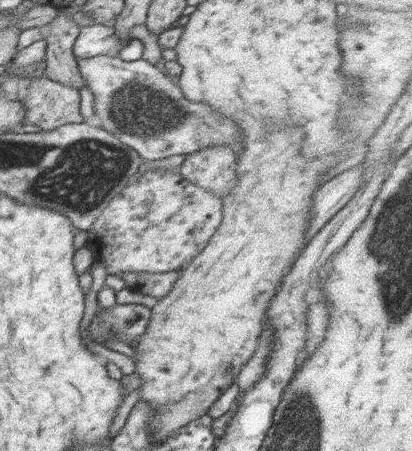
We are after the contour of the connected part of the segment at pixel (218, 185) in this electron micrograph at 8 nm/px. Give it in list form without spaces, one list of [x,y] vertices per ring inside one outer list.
[[[229,146],[209,147],[189,153],[179,167],[179,174],[202,189],[212,191],[222,201],[236,185],[238,161]]]

